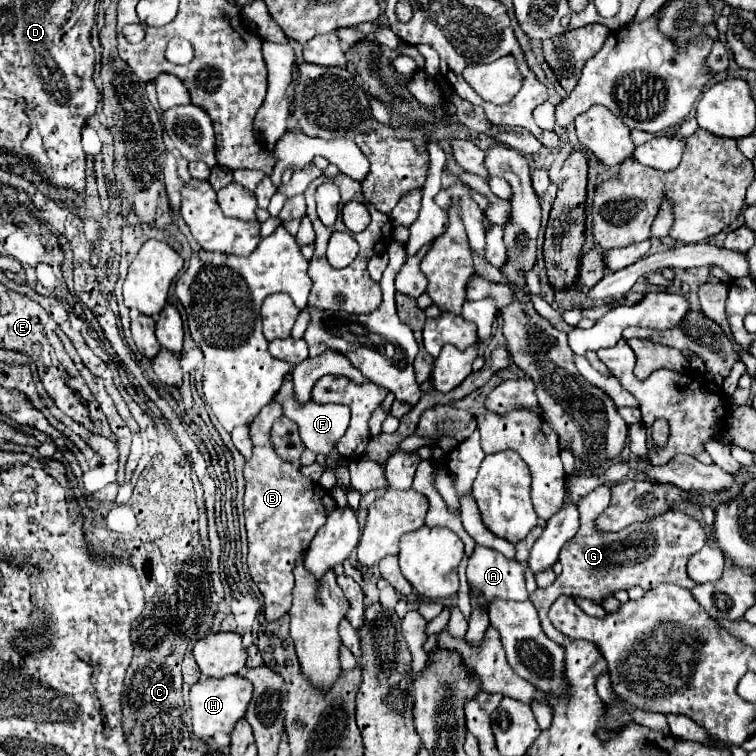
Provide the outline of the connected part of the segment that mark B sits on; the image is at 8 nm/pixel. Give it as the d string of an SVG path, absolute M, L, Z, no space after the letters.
M271 402L261 408L251 428L253 456L245 464L245 528L249 538L247 566L251 578L257 582L265 600L267 622L279 620L291 608L291 592L295 586L293 568L297 558L307 550L315 532L325 524L329 512L337 508L331 494L319 488L315 482L301 476L299 468L279 460L269 442L271 424L283 416L279 402Z

